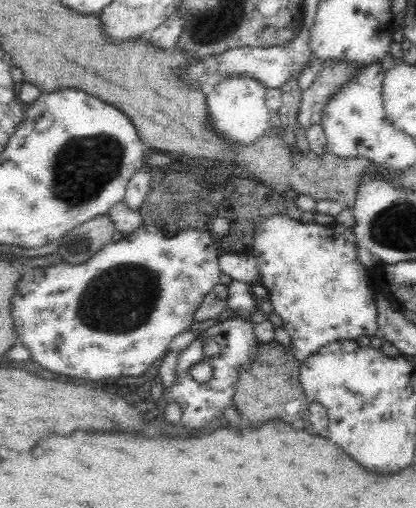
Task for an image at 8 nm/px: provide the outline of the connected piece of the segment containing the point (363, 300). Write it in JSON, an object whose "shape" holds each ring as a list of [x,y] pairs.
{"shape":[[[274,215],[257,224],[253,247],[250,250],[262,277],[262,286],[267,291],[274,313],[279,315],[284,328],[292,339],[292,352],[303,362],[319,349],[337,340],[353,340],[359,335],[373,337],[379,333],[378,307],[375,301],[371,270],[361,264],[357,249],[360,247],[354,231],[338,224],[319,225],[316,222],[299,222],[283,215]]]}

